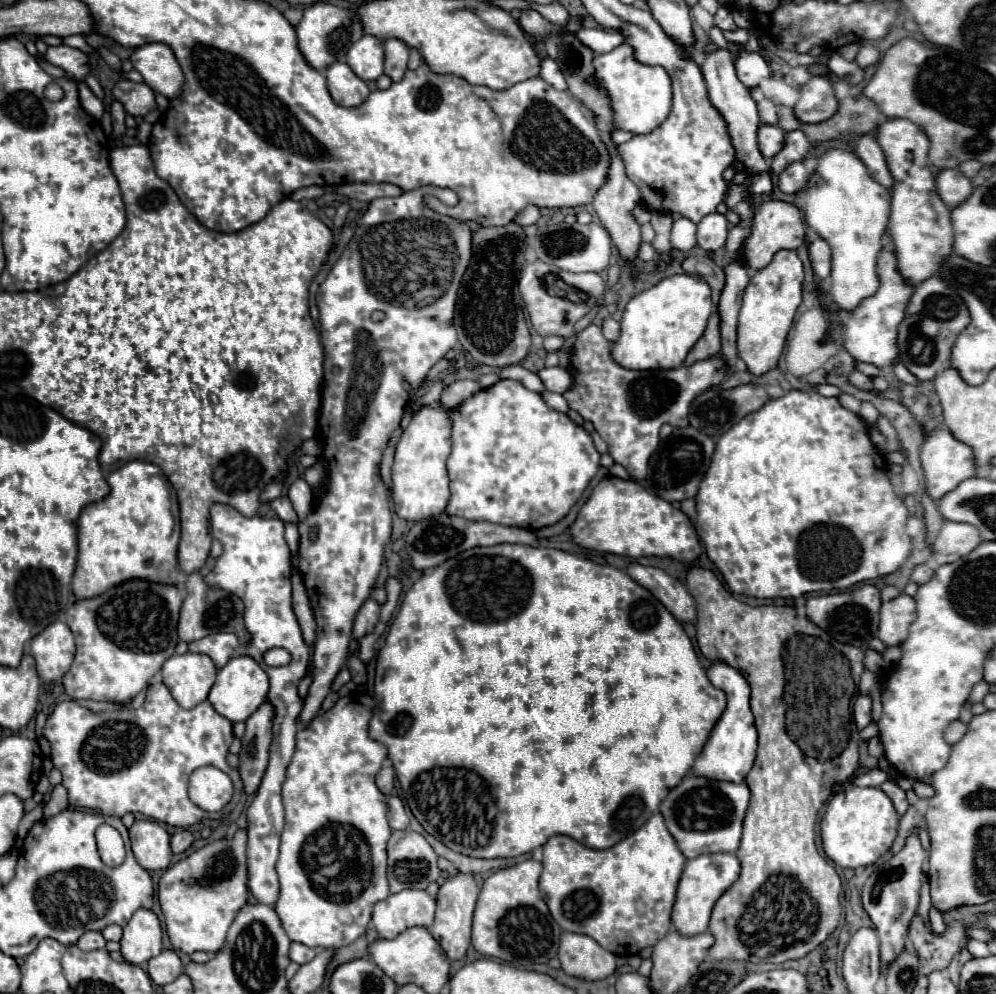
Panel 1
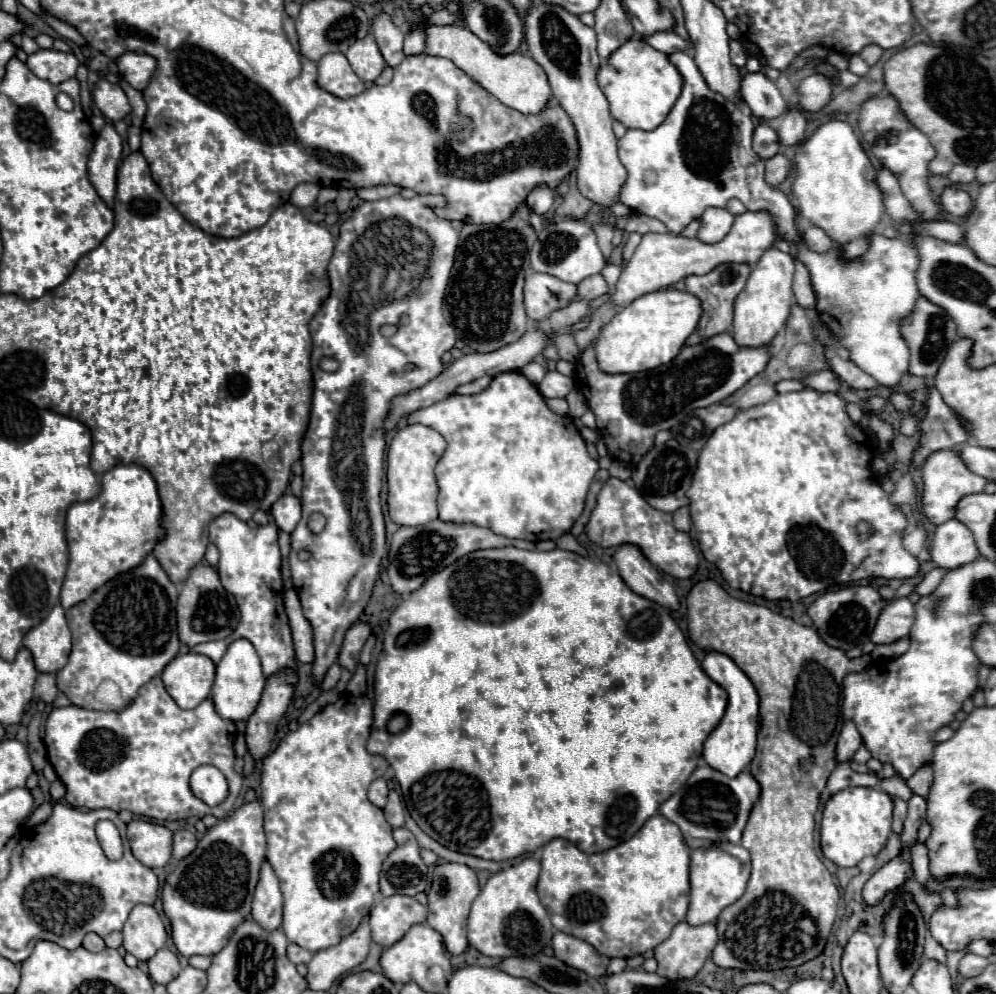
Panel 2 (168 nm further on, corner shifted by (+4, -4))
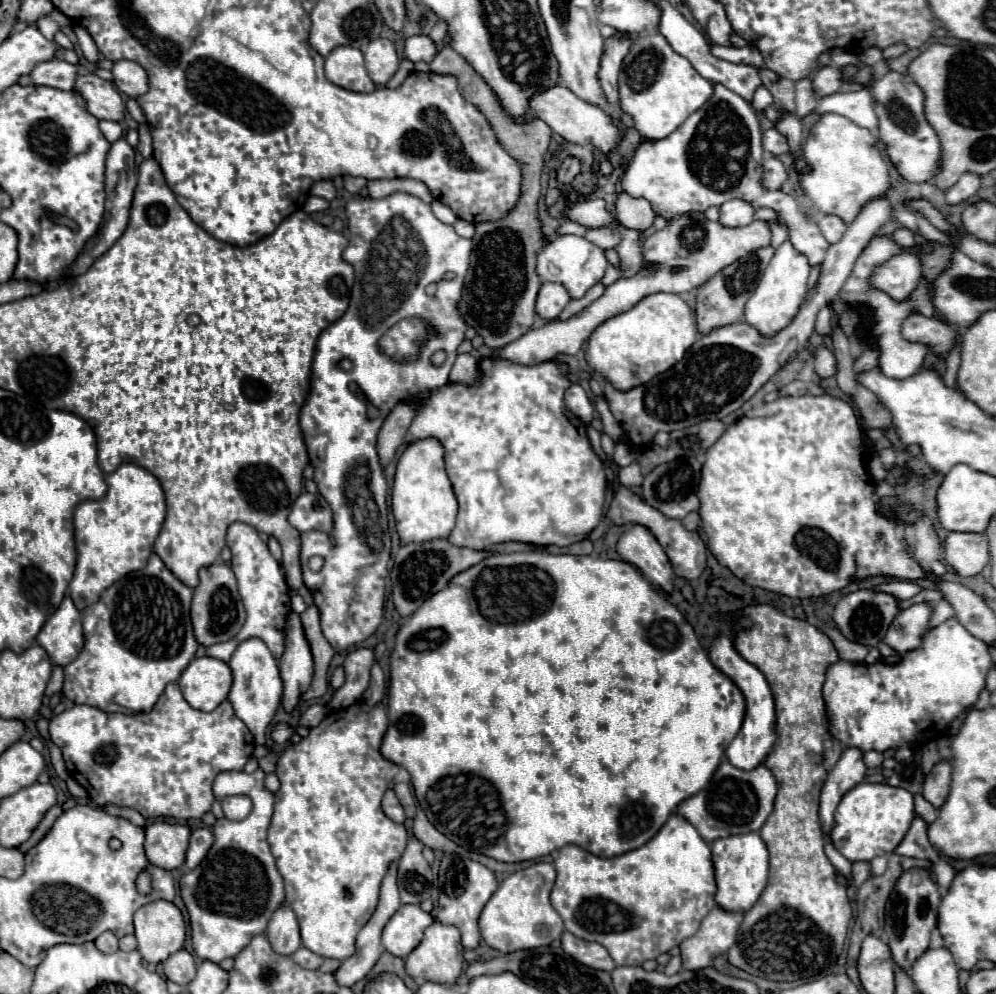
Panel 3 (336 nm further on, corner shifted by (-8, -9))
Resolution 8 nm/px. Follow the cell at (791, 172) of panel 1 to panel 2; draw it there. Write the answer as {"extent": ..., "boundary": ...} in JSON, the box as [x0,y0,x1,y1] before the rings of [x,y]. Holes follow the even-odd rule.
{"extent":[765,155,791,185],"boundary":[[[777,155],[765,161],[765,181],[769,185],[781,185],[787,179],[789,171],[791,171],[791,161],[785,155]]]}

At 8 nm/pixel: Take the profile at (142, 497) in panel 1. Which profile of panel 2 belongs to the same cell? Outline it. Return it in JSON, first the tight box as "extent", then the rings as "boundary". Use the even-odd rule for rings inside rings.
{"extent":[61,465,163,609],"boundary":[[[115,465],[103,475],[103,489],[97,499],[73,503],[67,511],[69,569],[61,587],[61,607],[69,609],[85,601],[101,585],[141,565],[163,539],[163,509],[153,475],[139,465]]]}

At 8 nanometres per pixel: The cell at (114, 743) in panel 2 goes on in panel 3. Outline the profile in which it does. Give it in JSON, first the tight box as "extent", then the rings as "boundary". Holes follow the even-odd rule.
{"extent":[49,682,255,820],"boundary":[[[171,682],[165,688],[155,708],[147,714],[107,714],[93,706],[75,704],[49,722],[49,734],[51,742],[61,748],[69,774],[79,780],[95,806],[113,802],[119,806],[135,808],[145,818],[167,816],[177,820],[201,818],[205,812],[209,812],[213,804],[213,778],[225,770],[243,770],[255,746],[253,734],[235,716],[231,702],[225,700],[213,712],[195,710],[183,698],[177,682]]]}

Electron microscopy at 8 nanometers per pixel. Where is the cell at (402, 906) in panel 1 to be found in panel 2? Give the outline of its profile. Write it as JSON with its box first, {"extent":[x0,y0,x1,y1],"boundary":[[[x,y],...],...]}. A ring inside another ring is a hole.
{"extent":[369,894,427,947],"boundary":[[[395,894],[383,897],[369,913],[369,925],[373,941],[381,947],[391,947],[397,943],[411,925],[425,923],[427,907],[415,897]]]}

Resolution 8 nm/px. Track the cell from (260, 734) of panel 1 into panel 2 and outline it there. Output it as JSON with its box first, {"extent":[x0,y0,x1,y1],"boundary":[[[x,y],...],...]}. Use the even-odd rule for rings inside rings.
{"extent":[245,671,297,763],"boundary":[[[285,671],[281,675],[267,679],[263,697],[255,713],[249,717],[247,729],[245,729],[247,749],[255,763],[261,763],[263,757],[271,753],[277,723],[287,711],[295,681],[297,681],[297,675],[291,671]]]}

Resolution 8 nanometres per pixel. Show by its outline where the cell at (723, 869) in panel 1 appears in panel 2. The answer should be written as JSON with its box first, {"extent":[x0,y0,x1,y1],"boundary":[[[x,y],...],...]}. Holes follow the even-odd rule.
{"extent":[685,843,751,927],"boundary":[[[725,843],[709,849],[691,851],[691,863],[689,863],[691,891],[689,891],[689,909],[685,921],[691,927],[715,923],[721,909],[725,909],[743,895],[745,885],[749,881],[749,871],[751,871],[751,859],[747,849],[743,849],[741,845]]]}

